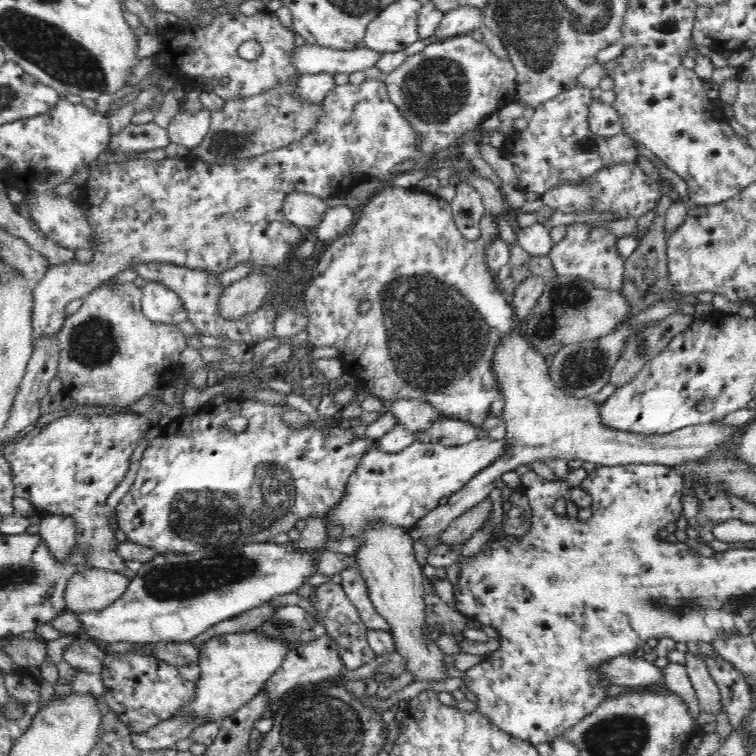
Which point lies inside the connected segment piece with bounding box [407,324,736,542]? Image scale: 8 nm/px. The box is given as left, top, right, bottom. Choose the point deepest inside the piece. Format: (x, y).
(543, 423)

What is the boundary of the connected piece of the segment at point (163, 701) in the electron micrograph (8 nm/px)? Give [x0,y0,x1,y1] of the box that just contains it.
[102,652,195,733]

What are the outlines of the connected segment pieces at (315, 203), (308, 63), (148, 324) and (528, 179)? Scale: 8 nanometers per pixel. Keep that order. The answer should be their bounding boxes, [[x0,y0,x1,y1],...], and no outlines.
[[282,192,330,239],[294,43,381,76],[57,283,186,414],[501,84,638,196]]

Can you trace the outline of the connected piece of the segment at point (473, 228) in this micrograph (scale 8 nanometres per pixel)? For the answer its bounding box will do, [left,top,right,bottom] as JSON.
[451,182,487,240]

